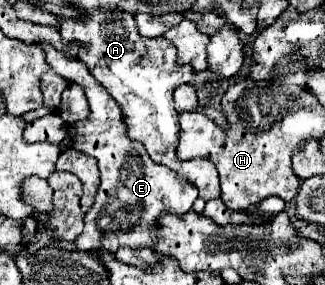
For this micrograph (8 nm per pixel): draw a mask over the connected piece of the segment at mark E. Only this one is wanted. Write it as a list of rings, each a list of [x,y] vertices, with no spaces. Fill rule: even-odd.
[[[42,44],[46,52],[46,60],[50,68],[64,76],[66,80],[72,80],[78,84],[88,98],[92,114],[88,120],[76,122],[68,128],[68,134],[72,138],[72,148],[78,152],[90,154],[98,160],[100,168],[100,190],[96,194],[96,202],[90,208],[90,212],[84,216],[84,232],[76,238],[78,250],[106,250],[116,252],[118,248],[152,248],[160,236],[160,224],[158,218],[164,212],[172,214],[186,214],[194,200],[198,198],[198,190],[186,182],[184,178],[178,178],[170,168],[164,168],[150,160],[144,146],[140,142],[132,142],[122,124],[122,110],[112,100],[112,96],[92,78],[86,64],[68,58],[64,52],[52,48],[50,44]]]

